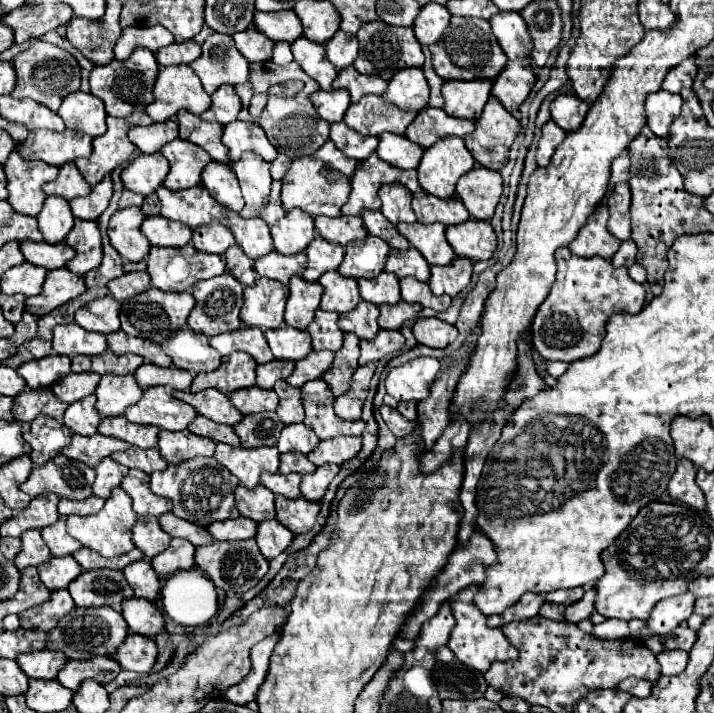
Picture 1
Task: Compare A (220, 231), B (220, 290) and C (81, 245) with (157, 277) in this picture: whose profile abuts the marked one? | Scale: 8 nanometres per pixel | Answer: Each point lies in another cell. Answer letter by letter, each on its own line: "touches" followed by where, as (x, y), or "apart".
A: touches (204, 250)
B: touches (205, 279)
C: apart

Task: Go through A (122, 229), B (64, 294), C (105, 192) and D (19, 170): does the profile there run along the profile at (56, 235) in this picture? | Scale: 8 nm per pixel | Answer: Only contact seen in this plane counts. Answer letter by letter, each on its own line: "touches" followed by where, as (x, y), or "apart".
A: apart
B: apart
C: touches (71, 210)
D: touches (42, 206)

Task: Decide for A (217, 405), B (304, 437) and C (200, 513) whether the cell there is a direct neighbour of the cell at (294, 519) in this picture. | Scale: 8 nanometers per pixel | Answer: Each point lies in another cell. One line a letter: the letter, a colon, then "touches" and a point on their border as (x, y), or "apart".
A: apart
B: apart
C: apart

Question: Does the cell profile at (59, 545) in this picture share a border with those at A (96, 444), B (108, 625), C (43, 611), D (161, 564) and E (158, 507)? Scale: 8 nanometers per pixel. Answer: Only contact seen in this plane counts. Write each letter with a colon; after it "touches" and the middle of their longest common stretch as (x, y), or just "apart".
A: apart
B: apart
C: apart
D: apart
E: apart

